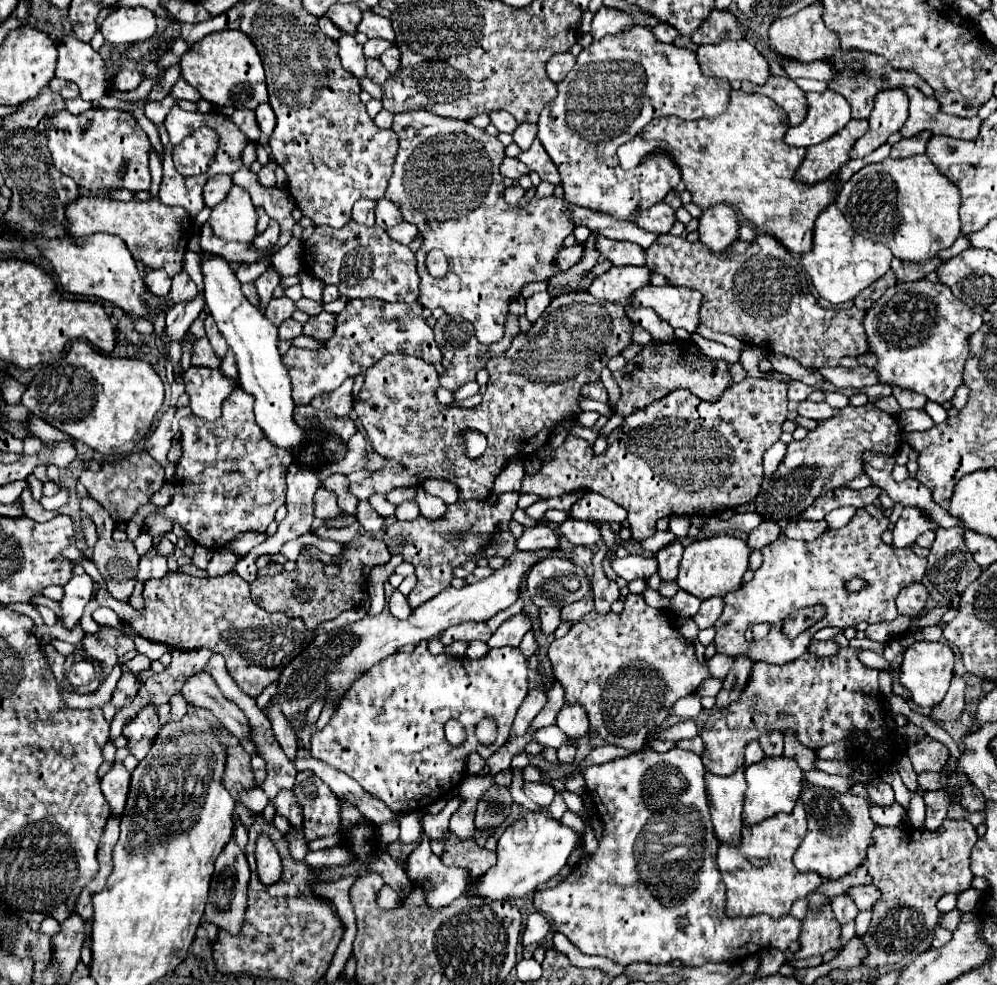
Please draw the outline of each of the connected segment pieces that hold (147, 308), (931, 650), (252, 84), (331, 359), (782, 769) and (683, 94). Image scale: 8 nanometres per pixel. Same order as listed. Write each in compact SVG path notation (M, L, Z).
M95 234L93 238L65 238L57 242L45 242L45 238L35 238L35 242L37 246L41 246L43 256L49 260L49 264L59 276L61 286L67 292L81 296L95 296L113 302L133 320L155 320L163 312L161 306L195 300L199 294L199 288L183 270L181 274L173 276L173 286L167 296L163 298L155 296L141 278L127 244L113 234Z
M915 642L905 650L899 684L911 692L911 700L921 708L931 708L943 700L953 678L953 650L945 642Z
M239 30L213 32L195 44L181 56L181 76L189 82L203 100L213 106L233 106L255 110L261 102L267 102L267 86L263 74L263 62L253 42Z
M377 298L365 300L349 300L345 310L337 314L337 330L335 336L321 350L305 350L305 348L289 348L283 356L283 362L289 370L293 384L293 400L295 404L309 404L311 398L323 394L323 390L335 390L349 376L357 376L361 370L367 370L391 352L401 352L409 356L417 356L429 364L441 360L441 350L433 338L433 328L421 316L421 304L389 304Z
M785 756L763 758L759 764L747 766L745 780L747 780L749 788L745 792L743 824L753 826L777 812L791 812L795 808L799 792L801 792L801 778L803 778L803 772L801 772L799 764L791 758L785 758Z
M633 26L625 34L605 36L581 50L573 70L557 84L557 98L539 114L537 138L559 170L561 188L567 202L611 214L613 218L627 218L633 212L645 210L663 200L665 194L681 182L681 170L675 160L661 150L645 156L633 170L623 170L617 162L617 148L633 140L643 126L657 116L677 116L689 120L717 116L729 106L729 96L729 80L703 74L695 60L695 52L677 48L675 44L657 42L651 30Z

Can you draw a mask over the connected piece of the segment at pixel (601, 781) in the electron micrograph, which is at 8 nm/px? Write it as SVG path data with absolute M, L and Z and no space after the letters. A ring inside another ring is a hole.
M645 748L645 750L629 754L625 758L615 758L611 762L591 766L591 768L583 770L583 778L585 778L587 794L589 794L589 798L595 806L595 812L603 820L603 834L601 834L601 840L599 840L599 848L597 848L595 854L591 854L591 858L587 862L581 862L577 866L579 880L563 880L555 888L535 892L535 908L539 912L543 912L545 916L553 918L557 930L563 932L583 954L605 956L605 958L613 960L615 964L623 964L623 966L633 962L660 964L662 962L675 962L675 960L683 962L685 966L703 966L707 962L743 960L749 954L753 956L753 954L769 950L769 948L777 948L781 952L787 952L791 942L799 942L803 924L801 924L801 920L797 920L791 914L787 914L785 918L779 918L779 920L773 920L771 916L763 916L763 914L761 916L739 916L735 918L725 914L725 886L723 886L723 880L721 880L721 872L717 868L719 842L717 842L717 836L713 832L711 814L709 814L709 800L707 800L707 790L705 790L705 766L703 766L701 758L695 752L671 748L669 752L659 754L653 748Z

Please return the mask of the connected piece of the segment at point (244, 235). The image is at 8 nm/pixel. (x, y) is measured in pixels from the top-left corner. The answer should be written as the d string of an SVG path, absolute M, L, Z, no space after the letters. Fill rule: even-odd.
M233 186L225 200L211 210L209 224L223 240L253 242L257 234L257 212L249 194L243 188Z

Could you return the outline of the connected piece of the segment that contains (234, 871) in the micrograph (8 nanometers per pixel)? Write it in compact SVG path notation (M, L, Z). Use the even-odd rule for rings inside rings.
M233 842L225 846L225 850L217 856L215 860L215 874L211 880L211 890L209 890L209 902L205 908L205 920L215 924L219 930L225 930L233 936L241 934L243 922L245 922L245 910L247 910L247 890L249 890L249 864L241 848Z

